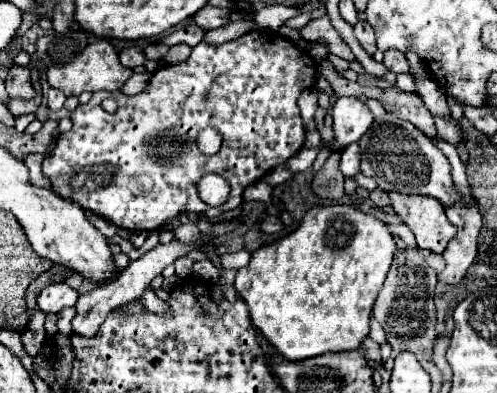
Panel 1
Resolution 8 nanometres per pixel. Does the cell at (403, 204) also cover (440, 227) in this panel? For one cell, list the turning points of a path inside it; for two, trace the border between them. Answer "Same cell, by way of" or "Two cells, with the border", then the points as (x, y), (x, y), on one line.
Same cell, by way of (415, 210), (419, 222)

